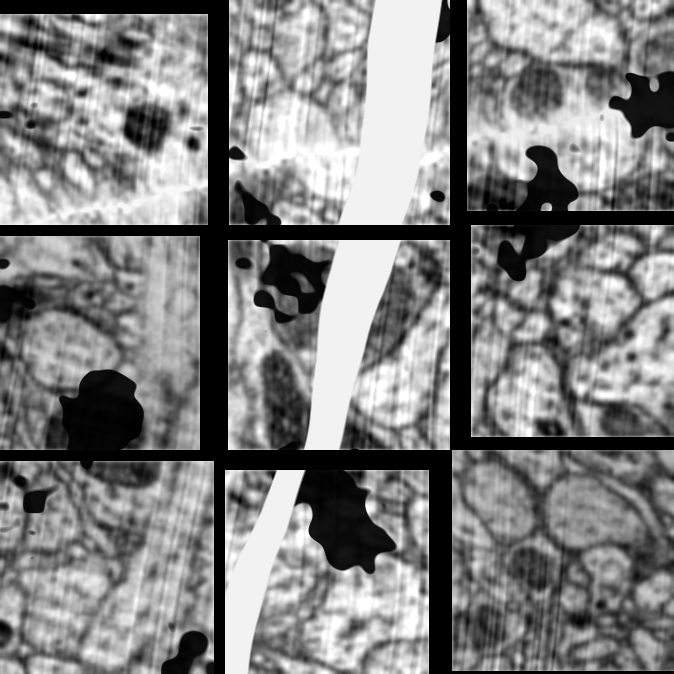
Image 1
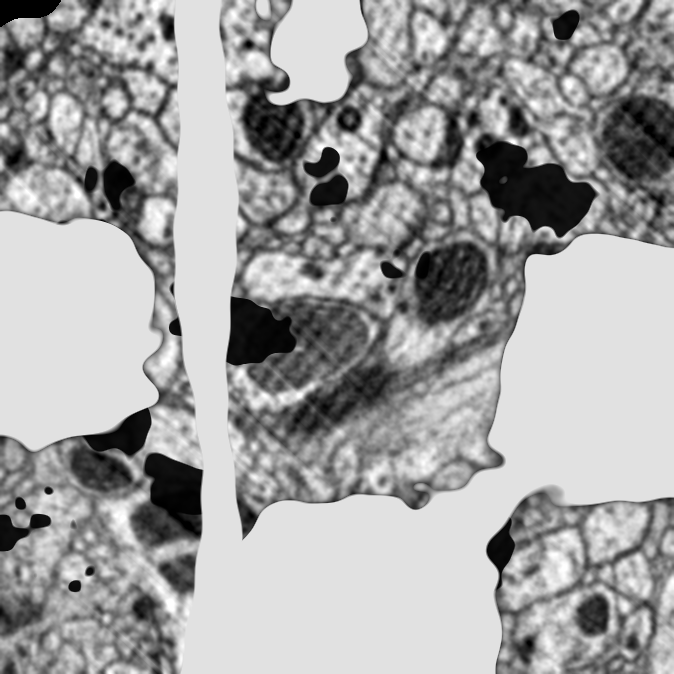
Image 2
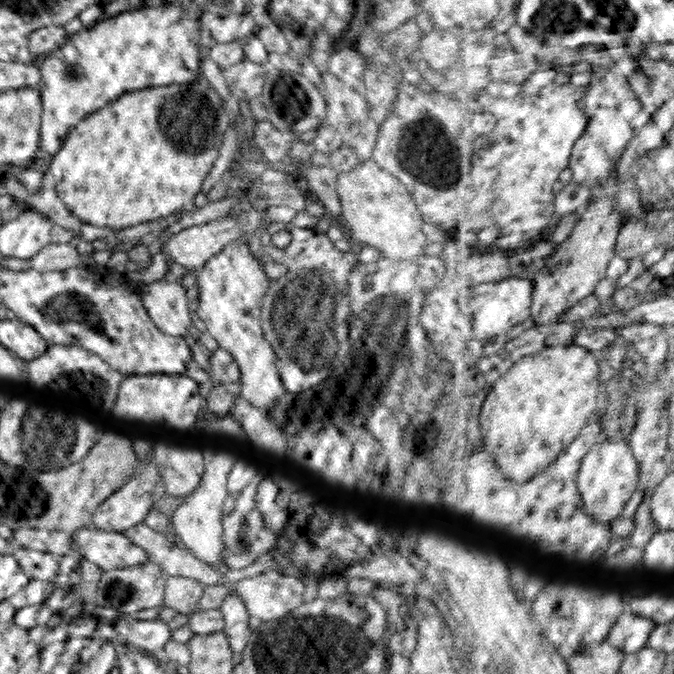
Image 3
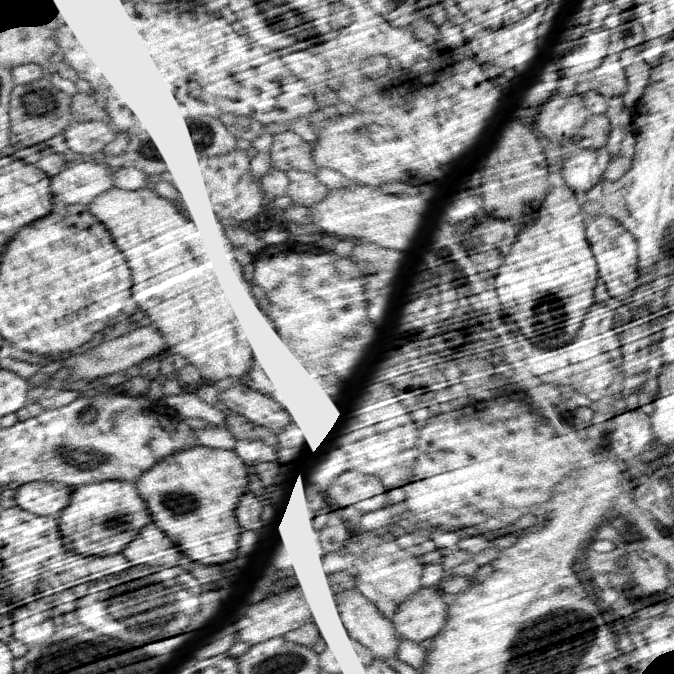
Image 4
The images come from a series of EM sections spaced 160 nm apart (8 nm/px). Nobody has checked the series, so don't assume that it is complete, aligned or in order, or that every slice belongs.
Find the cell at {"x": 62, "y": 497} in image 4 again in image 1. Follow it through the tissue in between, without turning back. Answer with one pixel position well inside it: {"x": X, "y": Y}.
{"x": 657, "y": 274}

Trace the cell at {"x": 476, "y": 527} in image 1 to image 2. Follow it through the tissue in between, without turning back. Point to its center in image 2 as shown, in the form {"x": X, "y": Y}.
{"x": 463, "y": 176}

